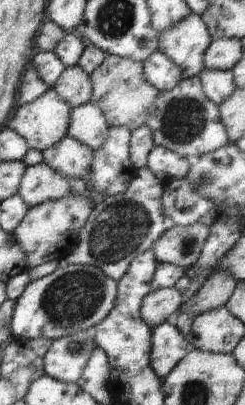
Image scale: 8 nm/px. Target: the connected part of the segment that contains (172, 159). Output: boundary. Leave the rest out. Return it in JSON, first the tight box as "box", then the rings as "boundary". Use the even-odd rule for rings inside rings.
{"box":[147,146,190,184],"boundary":[[[155,146],[147,158],[147,167],[166,184],[183,179],[189,173],[190,164],[186,158],[179,157],[175,151]]]}

